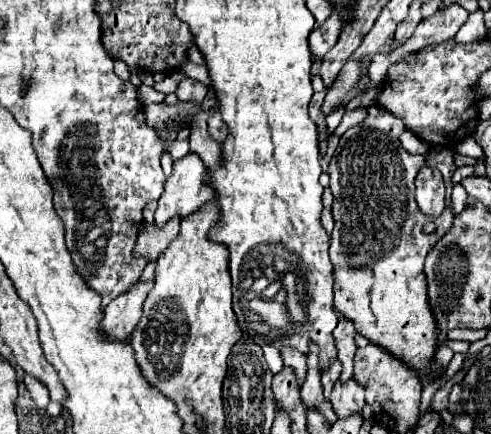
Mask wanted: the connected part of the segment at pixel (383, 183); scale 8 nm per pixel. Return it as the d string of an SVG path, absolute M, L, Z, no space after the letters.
M370 106L366 108L366 112L366 118L358 126L346 130L340 136L340 144L328 168L330 188L334 194L334 232L330 244L330 260L334 264L334 308L356 324L356 332L366 336L370 342L384 346L394 356L412 366L420 376L424 376L430 372L430 360L436 350L436 322L426 298L424 258L432 244L436 244L436 240L452 226L454 216L450 194L452 174L456 166L452 162L452 152L450 156L446 154L446 158L450 158L450 166L446 168L450 170L450 178L446 178L446 182L450 182L446 186L446 212L442 212L438 218L432 218L432 222L436 224L436 232L426 234L424 226L430 222L430 218L420 212L414 200L414 180L420 168L428 164L426 156L414 156L402 148L400 134L406 130L406 126L402 124L402 120L392 116L392 112L380 106Z

